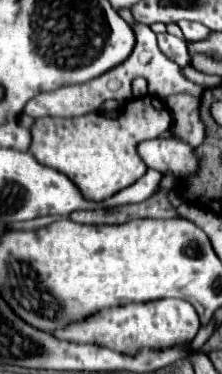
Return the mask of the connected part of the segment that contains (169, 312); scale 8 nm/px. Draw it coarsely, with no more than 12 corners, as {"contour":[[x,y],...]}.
{"contour":[[168,298],[102,310],[58,330],[68,342],[134,354],[188,342],[194,306]]}

